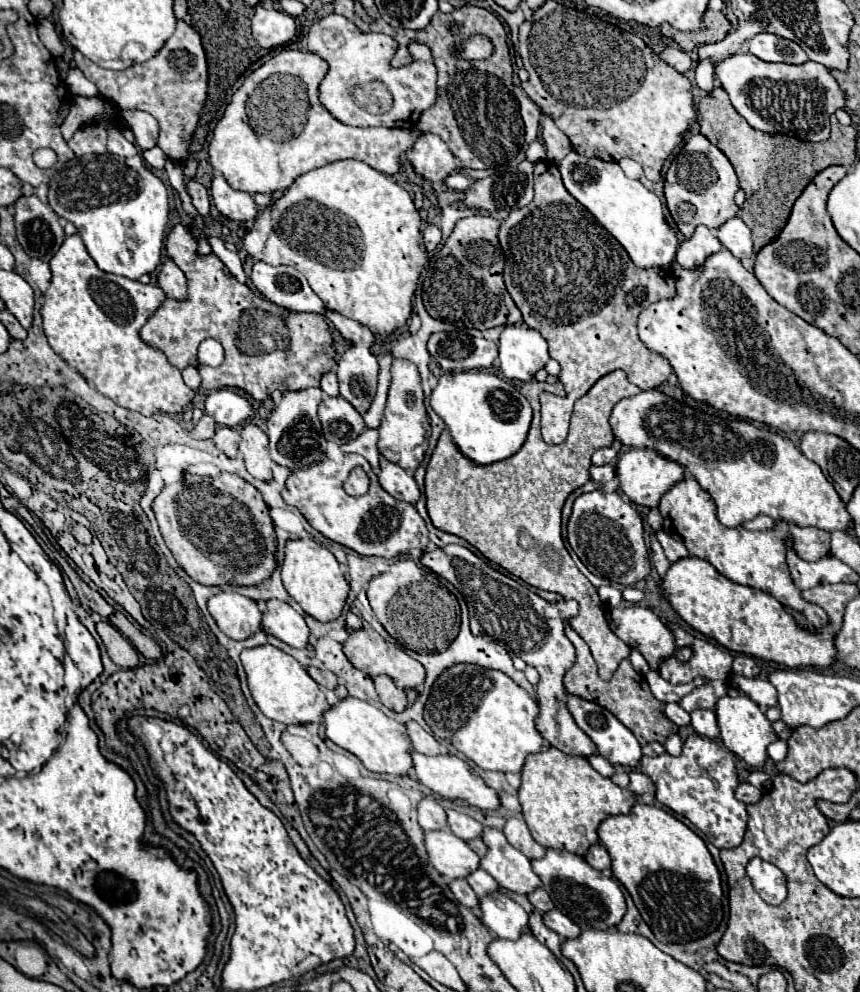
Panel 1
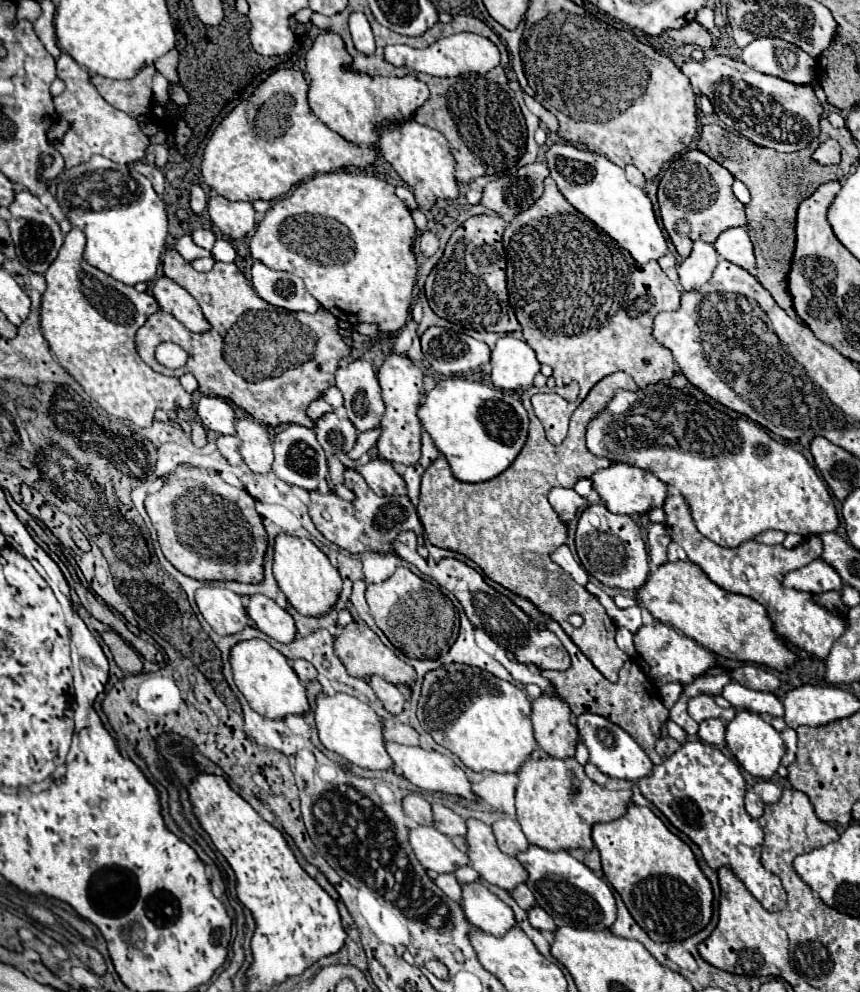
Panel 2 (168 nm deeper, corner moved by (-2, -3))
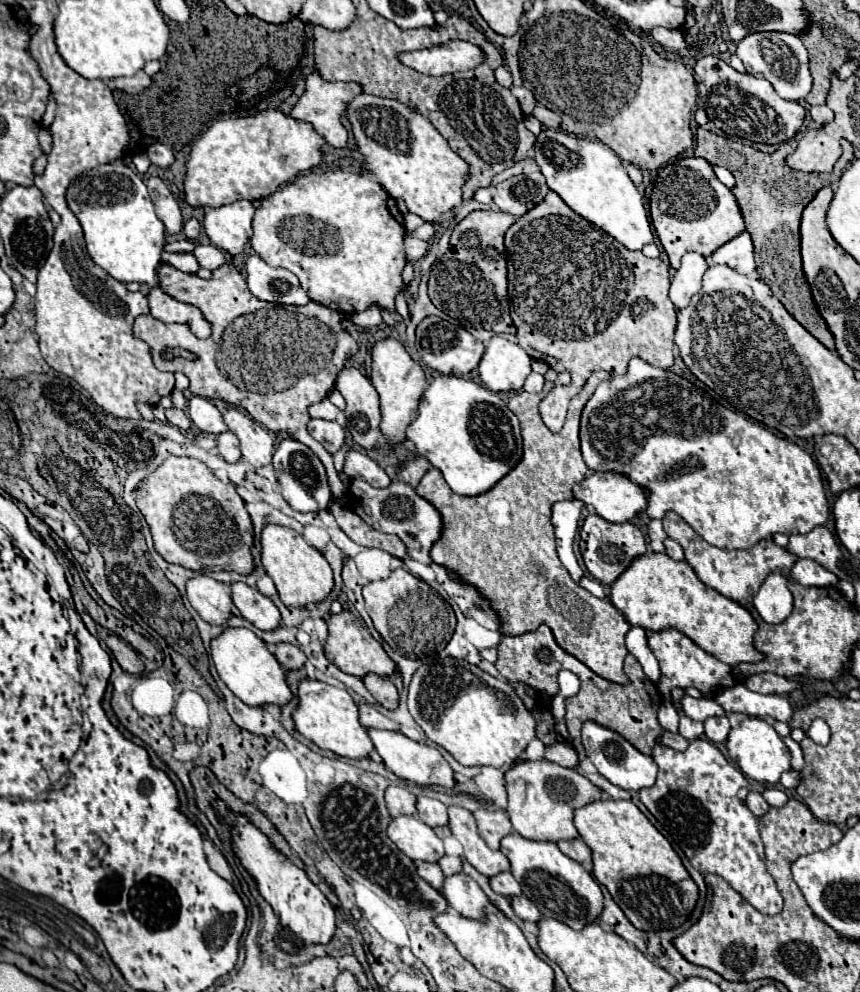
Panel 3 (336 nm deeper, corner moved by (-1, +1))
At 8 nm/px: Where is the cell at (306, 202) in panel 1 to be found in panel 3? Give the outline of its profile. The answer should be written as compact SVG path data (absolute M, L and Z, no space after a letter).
M323 171L323 173L307 173L307 175L299 175L295 181L279 187L275 193L267 195L261 199L261 207L255 211L255 219L253 219L253 239L251 239L251 247L255 249L255 253L271 267L285 267L291 273L295 273L301 281L301 287L307 291L307 295L325 305L331 307L333 311L339 313L359 313L365 311L371 305L377 305L381 309L387 309L391 313L395 313L395 297L405 289L401 271L405 267L405 255L403 255L403 239L405 239L405 225L403 225L403 215L397 209L395 199L391 199L391 195L387 195L387 191L383 191L383 187L379 187L379 181L373 175L361 175L361 173L349 173L349 171Z

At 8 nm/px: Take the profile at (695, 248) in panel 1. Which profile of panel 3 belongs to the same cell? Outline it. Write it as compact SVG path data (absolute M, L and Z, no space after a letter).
M695 251L683 255L681 267L677 269L677 273L671 281L671 291L669 291L669 297L677 309L687 307L689 299L701 289L701 277L707 269L709 269L709 265L703 255L695 253Z

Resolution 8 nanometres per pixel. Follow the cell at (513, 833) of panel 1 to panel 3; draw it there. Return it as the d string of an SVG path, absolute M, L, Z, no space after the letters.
M477 809L473 815L477 819L477 827L479 827L481 837L485 839L485 843L491 849L499 849L501 839L513 831L509 815L505 811L501 811L501 809L497 809L497 811Z

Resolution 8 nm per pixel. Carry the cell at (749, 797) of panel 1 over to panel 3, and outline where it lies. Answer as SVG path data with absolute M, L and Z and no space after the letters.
M749 791L745 803L747 803L747 807L753 811L753 815L757 815L757 817L761 817L761 815L769 809L769 805L767 805L767 801L761 797L761 793L755 793L755 791Z

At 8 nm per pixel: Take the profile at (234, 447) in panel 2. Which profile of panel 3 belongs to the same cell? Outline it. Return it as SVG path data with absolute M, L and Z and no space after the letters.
M225 431L217 437L217 449L219 455L227 461L227 463L237 463L241 459L241 449L239 449L239 439L235 433Z

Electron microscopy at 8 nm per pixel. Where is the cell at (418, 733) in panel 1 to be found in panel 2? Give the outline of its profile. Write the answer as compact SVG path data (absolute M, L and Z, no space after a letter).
M382 719L384 725L384 739L386 741L396 741L402 745L418 745L418 733L400 721L386 721Z

